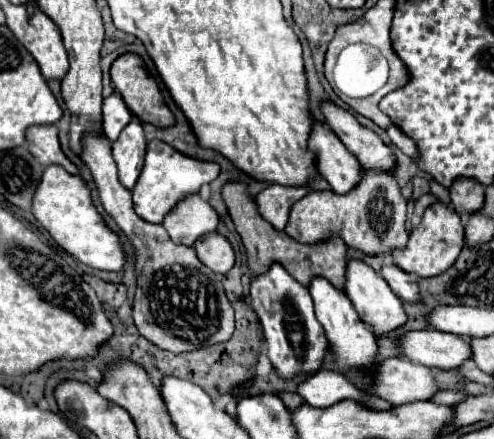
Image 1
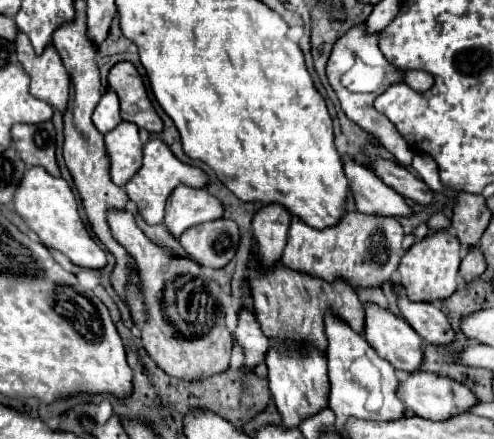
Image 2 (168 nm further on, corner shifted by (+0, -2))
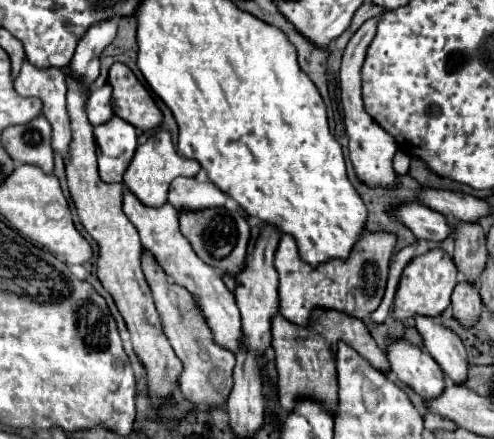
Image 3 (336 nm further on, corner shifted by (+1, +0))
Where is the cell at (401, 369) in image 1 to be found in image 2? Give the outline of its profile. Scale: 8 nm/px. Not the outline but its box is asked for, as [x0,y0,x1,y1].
[398,370,478,420]

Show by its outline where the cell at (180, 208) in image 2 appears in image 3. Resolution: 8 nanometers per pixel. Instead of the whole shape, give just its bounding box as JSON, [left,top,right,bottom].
[169,178,227,210]

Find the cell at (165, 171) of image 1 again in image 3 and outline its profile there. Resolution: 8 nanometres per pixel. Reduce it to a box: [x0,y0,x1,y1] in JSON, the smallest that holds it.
[123,130,201,206]

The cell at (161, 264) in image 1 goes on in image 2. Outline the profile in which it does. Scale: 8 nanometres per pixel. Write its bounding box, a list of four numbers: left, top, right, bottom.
[108,208,232,380]

